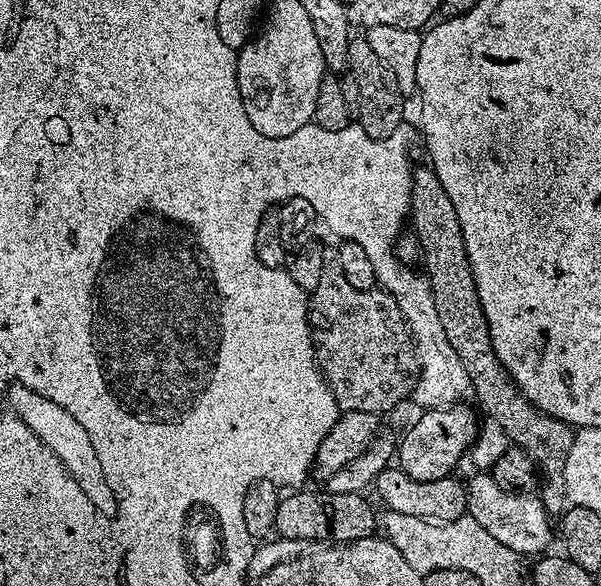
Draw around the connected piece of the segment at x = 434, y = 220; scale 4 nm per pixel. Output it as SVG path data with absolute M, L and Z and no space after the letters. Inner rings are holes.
M418 164L412 172L412 201L410 227L416 232L416 241L420 244L420 253L424 256L423 272L426 274L433 292L435 310L439 321L446 331L447 341L454 347L455 354L461 360L462 368L469 375L471 396L480 404L479 412L487 419L498 423L505 432L505 438L513 446L528 453L539 470L538 496L544 509L550 515L563 514L566 508L564 496L564 468L566 455L570 455L570 443L573 426L564 421L546 415L534 407L520 394L516 382L502 367L498 355L492 346L486 315L478 299L472 268L466 255L462 239L462 227L458 223L458 211L446 195L446 187L438 175L427 164Z

